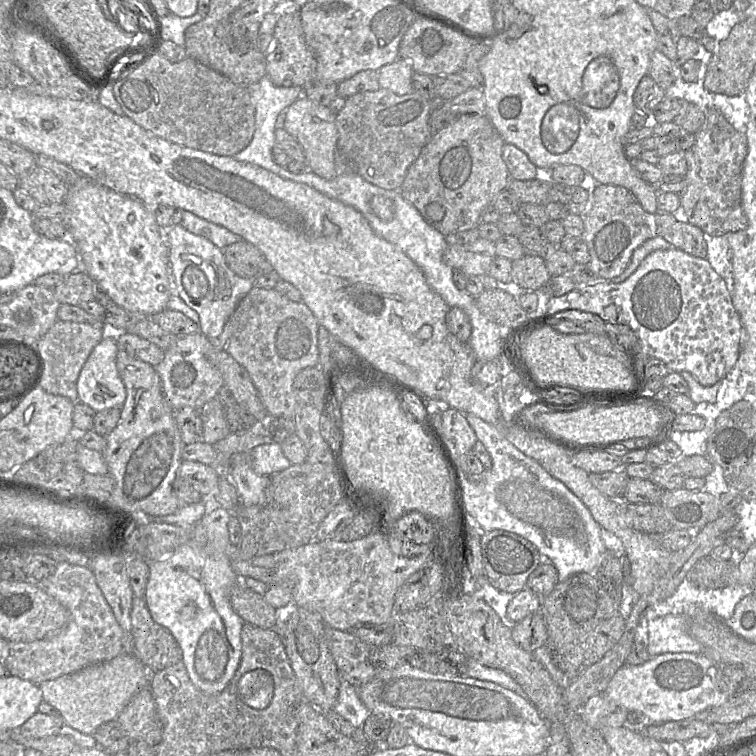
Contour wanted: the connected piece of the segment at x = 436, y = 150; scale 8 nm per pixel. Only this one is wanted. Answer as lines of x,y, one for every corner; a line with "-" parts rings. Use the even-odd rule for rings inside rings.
485,113
459,116
432,135
409,167
399,190
404,199
418,209
423,219
444,236
478,227
483,210
493,205
495,198
507,189
511,181
502,157
504,144
505,141

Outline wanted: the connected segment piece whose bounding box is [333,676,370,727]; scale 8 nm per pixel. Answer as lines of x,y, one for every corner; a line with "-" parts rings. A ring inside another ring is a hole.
342,676
333,709
355,727
362,727
370,714
369,709
361,701
357,689
348,681
343,680

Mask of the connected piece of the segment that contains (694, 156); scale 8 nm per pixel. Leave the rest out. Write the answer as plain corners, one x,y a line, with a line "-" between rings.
716,108
703,109
705,121
694,133
694,145
684,151
687,161
687,172
684,176
685,187
681,191
681,216
684,220
700,228
706,236
724,236
728,233
743,230
748,220
742,208
742,174
743,164
747,156
747,139
745,134
738,132

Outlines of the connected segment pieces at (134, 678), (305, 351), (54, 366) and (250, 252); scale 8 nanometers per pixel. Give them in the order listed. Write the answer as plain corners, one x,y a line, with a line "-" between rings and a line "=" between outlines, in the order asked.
123,653
111,660
45,681
39,686
43,701
53,706
70,727
93,736
100,725
117,720
119,714
141,688
150,686
150,675
137,656
=
254,286
239,302
227,320
221,335
213,341
247,371
266,414
292,418
297,406
297,397
293,391
294,378
303,369
318,363
318,328
317,319
302,301
293,302
275,289
=
57,320
48,332
34,345
43,363
40,387
47,393
78,401
77,380
80,371
95,346
107,335
107,329
101,321
97,324
77,323
=
244,240
225,247
223,256
228,268
242,278
253,278
264,259
253,244

